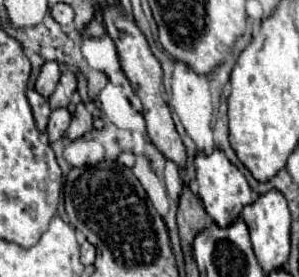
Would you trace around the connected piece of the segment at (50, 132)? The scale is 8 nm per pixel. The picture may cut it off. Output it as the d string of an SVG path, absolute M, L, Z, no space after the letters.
M55 109L51 111L51 117L49 117L49 125L47 125L47 137L49 137L49 143L61 139L69 127L69 121L71 121L71 113L67 109Z

